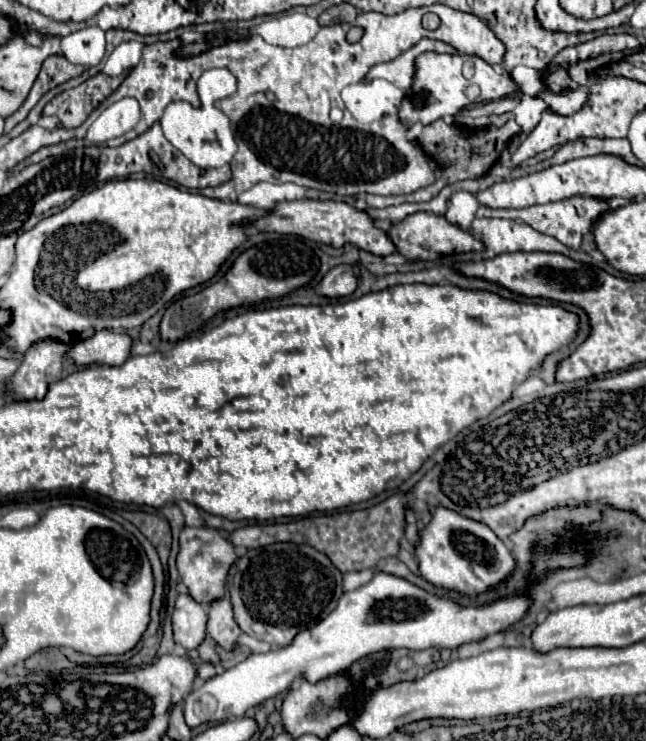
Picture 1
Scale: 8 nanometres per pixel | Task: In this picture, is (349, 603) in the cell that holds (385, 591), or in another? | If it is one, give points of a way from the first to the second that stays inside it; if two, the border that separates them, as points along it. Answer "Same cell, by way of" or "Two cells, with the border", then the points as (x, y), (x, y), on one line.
Same cell, by way of (363, 592), (358, 608)

